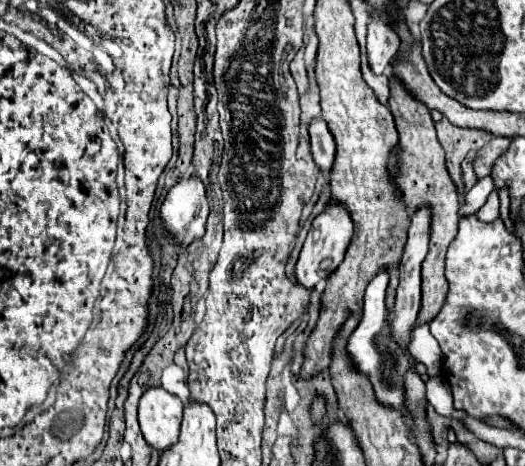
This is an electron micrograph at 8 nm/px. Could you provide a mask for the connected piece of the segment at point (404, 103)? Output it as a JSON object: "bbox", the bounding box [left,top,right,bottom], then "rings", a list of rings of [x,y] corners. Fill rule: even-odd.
{"bbox":[389,75,459,325],"rings":[[[389,75],[389,109],[395,117],[395,125],[399,131],[399,167],[397,167],[397,185],[403,191],[403,201],[407,207],[417,211],[423,205],[429,205],[431,209],[431,241],[429,241],[429,253],[425,261],[421,263],[421,311],[417,317],[417,325],[431,321],[443,307],[445,295],[447,295],[447,279],[443,275],[443,259],[445,251],[451,245],[451,241],[457,235],[457,223],[459,223],[459,195],[455,191],[453,181],[449,179],[449,173],[445,169],[445,151],[437,141],[435,135],[435,123],[431,119],[431,111],[401,87],[401,81],[395,75]]]}

